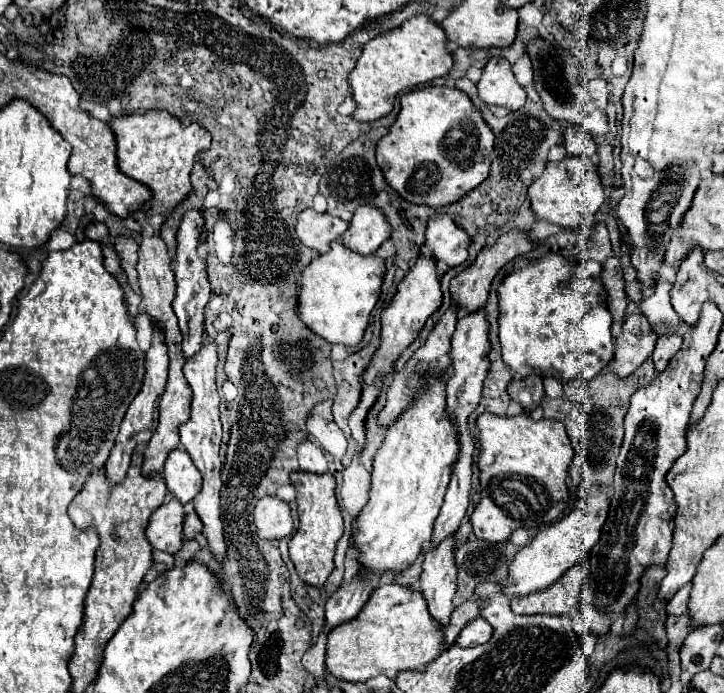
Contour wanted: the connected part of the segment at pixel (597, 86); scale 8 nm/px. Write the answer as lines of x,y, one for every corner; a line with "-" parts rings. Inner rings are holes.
593,79
593,81
587,83
587,91
589,91
591,99
595,101
595,105
597,105
601,111
605,111
605,107
607,107
607,95
609,95
609,91
607,91
607,81
603,81
603,79

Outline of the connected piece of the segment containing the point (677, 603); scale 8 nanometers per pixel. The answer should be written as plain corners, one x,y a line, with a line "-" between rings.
689,581
685,587
681,587
681,589
675,593
675,597
667,603
667,613
669,613
669,615
683,615
683,613
687,613
689,595
691,595
691,581

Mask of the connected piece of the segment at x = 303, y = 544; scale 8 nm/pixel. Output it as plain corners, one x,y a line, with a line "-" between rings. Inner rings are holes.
295,471
291,475
291,483
297,489
299,527
289,541
289,557
297,569
297,575
305,583
313,587
323,587
323,583
327,581
333,569
335,543
343,535
343,517
335,499
335,477
331,473
315,475
315,473

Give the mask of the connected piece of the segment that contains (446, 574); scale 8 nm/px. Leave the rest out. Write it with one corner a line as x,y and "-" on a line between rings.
451,533
447,539
437,545
429,545
425,551
423,573
421,573
421,591
427,599
427,607
435,621
447,625
455,609
455,589
457,589
457,569
455,569
455,541
457,533

